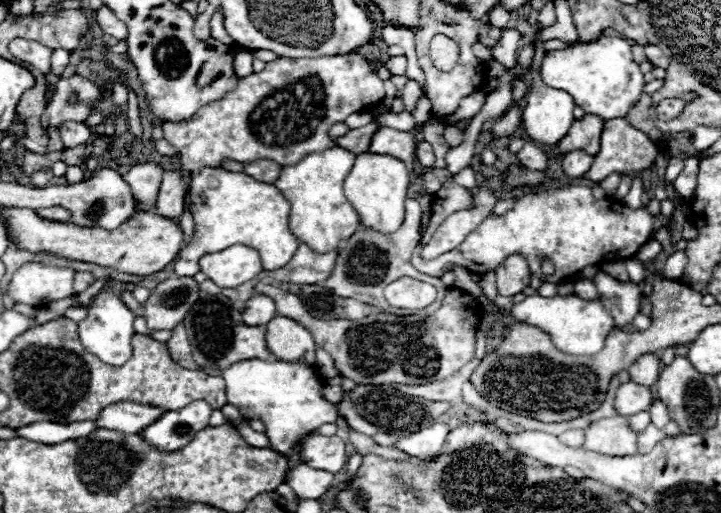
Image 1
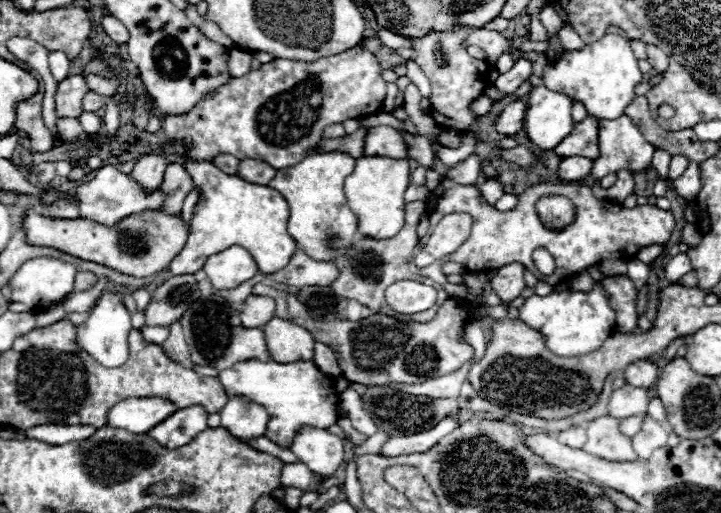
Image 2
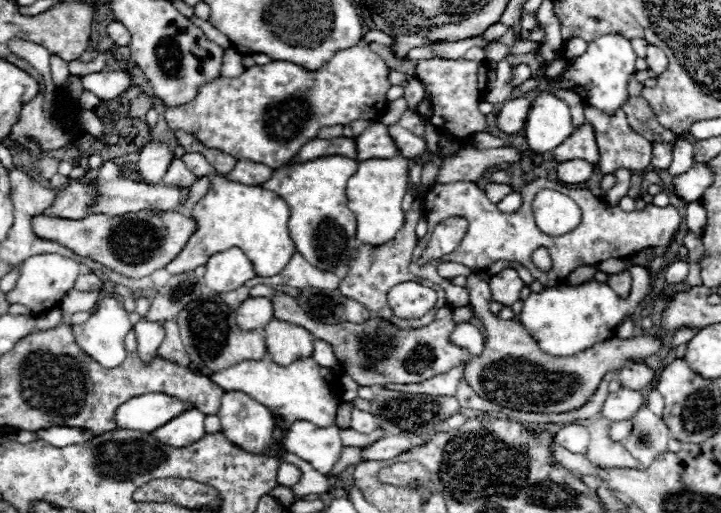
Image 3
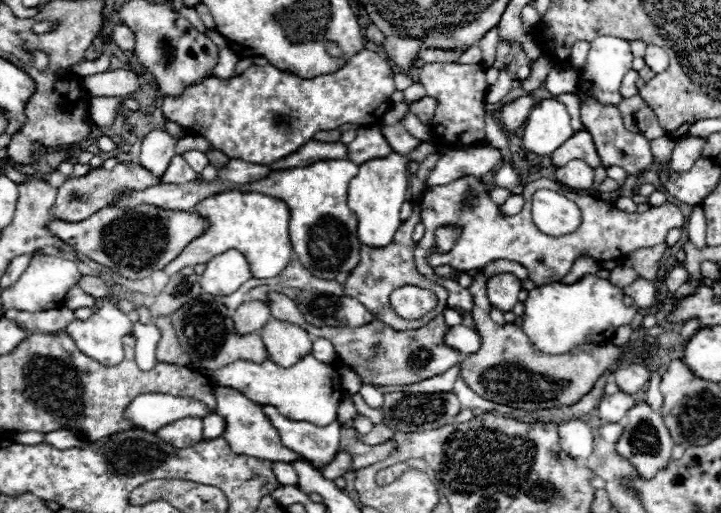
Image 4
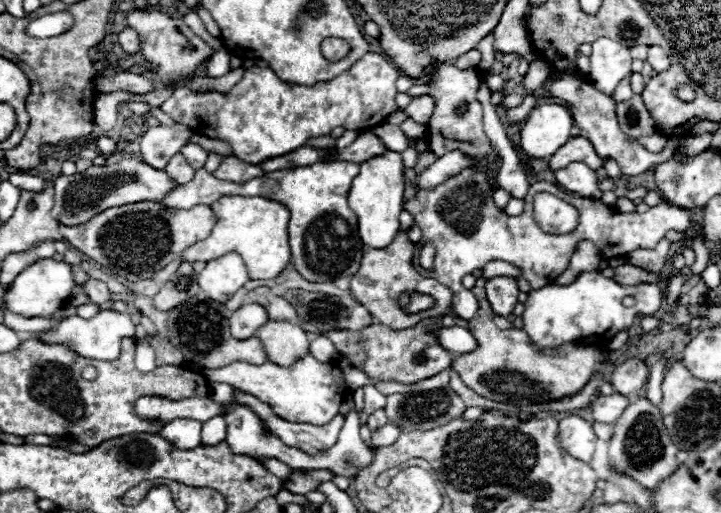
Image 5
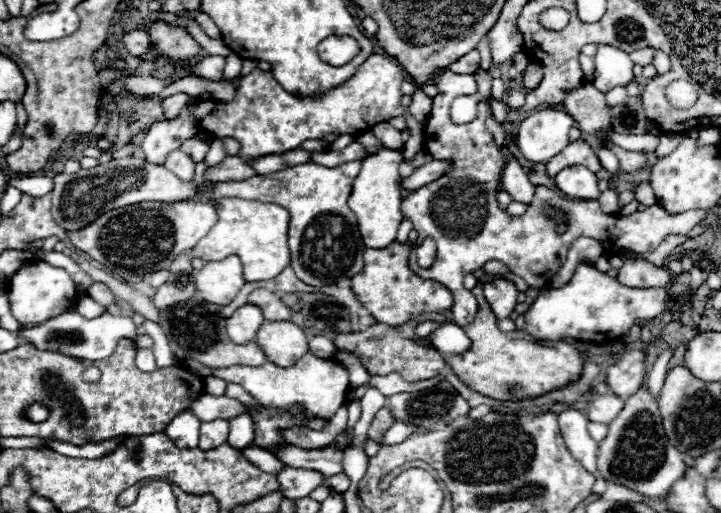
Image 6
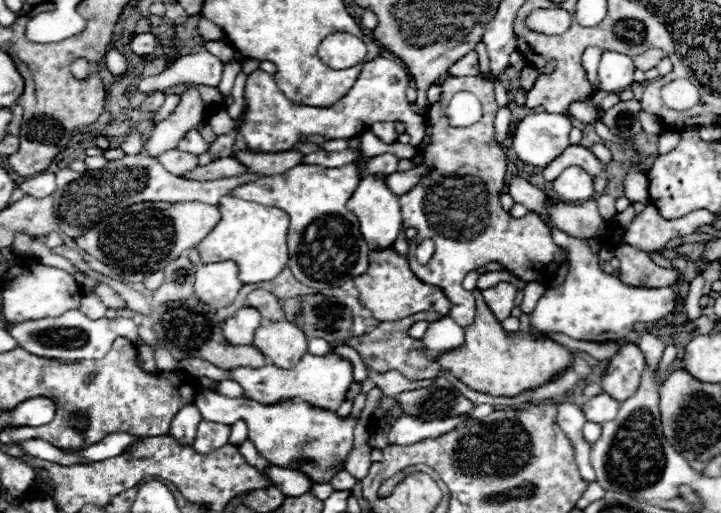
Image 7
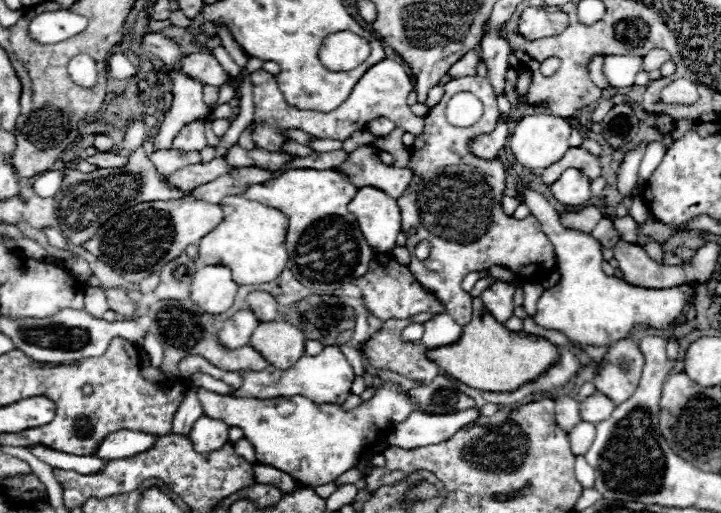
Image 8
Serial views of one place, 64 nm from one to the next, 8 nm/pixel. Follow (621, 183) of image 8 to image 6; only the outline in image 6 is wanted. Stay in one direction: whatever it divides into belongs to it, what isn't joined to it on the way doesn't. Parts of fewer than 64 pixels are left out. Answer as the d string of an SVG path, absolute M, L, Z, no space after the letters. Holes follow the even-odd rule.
M648 182L638 184L638 186L634 188L634 194L636 194L636 200L638 200L640 204L644 204L644 206L652 206L652 204L656 204L656 196L652 194L652 188L650 188Z

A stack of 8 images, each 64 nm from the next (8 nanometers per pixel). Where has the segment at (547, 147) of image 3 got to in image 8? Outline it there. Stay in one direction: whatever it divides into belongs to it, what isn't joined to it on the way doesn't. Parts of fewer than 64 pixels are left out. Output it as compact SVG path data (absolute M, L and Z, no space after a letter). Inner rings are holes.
M550 114L526 116L516 124L514 134L510 136L510 150L524 168L540 172L540 170L546 170L550 164L554 164L556 160L560 160L566 154L570 132L572 132L572 126L560 116L550 116Z

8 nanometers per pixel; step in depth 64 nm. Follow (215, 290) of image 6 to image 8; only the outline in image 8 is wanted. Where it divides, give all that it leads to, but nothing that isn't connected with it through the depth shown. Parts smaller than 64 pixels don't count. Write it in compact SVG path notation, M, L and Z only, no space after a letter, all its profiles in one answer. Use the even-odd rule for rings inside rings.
M202 266L194 280L190 300L208 314L222 314L234 302L238 284L232 282L230 268L226 266Z

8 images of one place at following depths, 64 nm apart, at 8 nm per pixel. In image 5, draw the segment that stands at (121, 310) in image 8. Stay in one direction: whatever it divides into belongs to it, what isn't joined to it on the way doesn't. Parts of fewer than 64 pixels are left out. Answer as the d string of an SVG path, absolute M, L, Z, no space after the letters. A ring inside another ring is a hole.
M90 278L82 288L84 288L84 292L88 294L88 298L90 298L94 304L104 304L104 302L110 302L110 300L112 300L110 290L108 290L106 284L100 282L100 280Z

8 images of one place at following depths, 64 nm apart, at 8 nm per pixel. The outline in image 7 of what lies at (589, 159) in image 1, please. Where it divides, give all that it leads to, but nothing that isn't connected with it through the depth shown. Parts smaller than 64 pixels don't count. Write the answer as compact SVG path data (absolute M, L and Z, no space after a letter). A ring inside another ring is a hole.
M570 166L552 182L552 190L562 202L584 202L594 196L592 184L594 178L586 170Z

